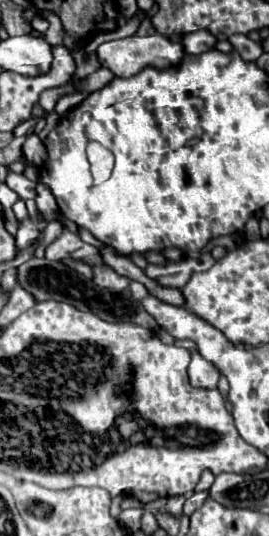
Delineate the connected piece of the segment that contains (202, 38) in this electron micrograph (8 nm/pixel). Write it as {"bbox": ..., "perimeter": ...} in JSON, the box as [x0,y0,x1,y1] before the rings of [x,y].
{"bbox":[183,30,217,54],"perimeter":[[[197,30],[195,34],[183,36],[183,48],[187,54],[203,54],[209,50],[215,50],[217,38],[207,30]]]}

